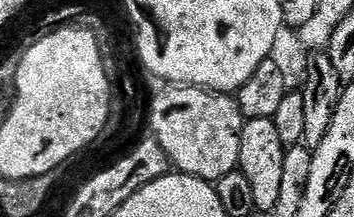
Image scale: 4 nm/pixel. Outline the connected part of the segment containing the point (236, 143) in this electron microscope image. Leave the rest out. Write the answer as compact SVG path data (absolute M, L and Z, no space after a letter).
M173 91L158 98L153 107L152 138L163 148L180 173L217 183L239 167L239 148L247 119L241 115L236 97L210 98L197 91Z

